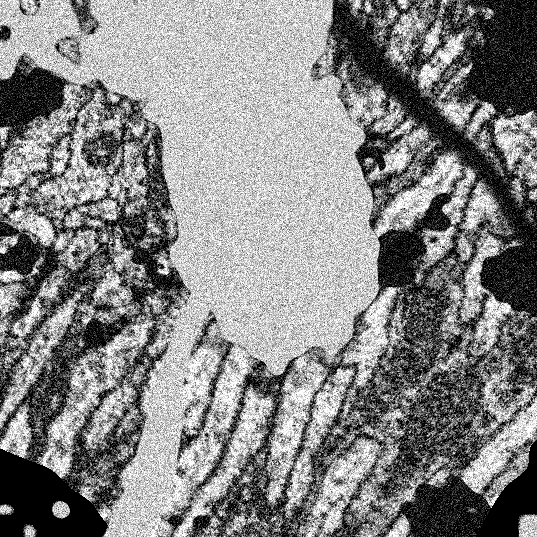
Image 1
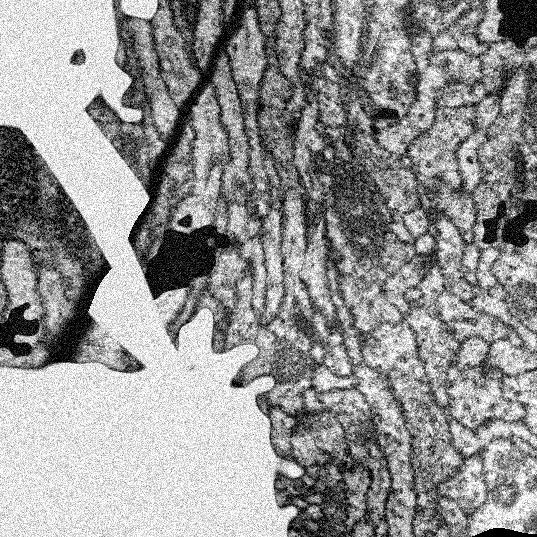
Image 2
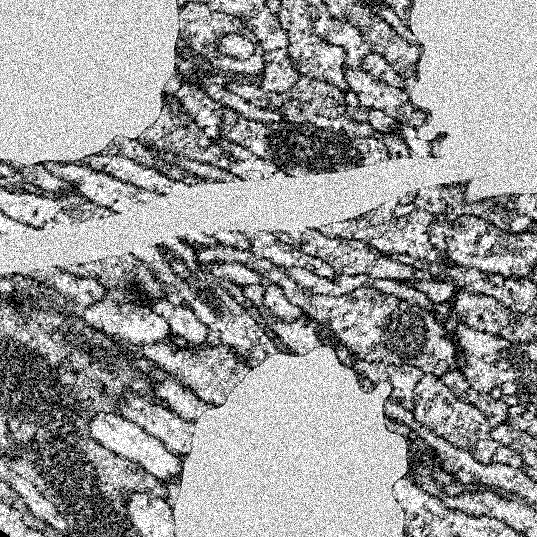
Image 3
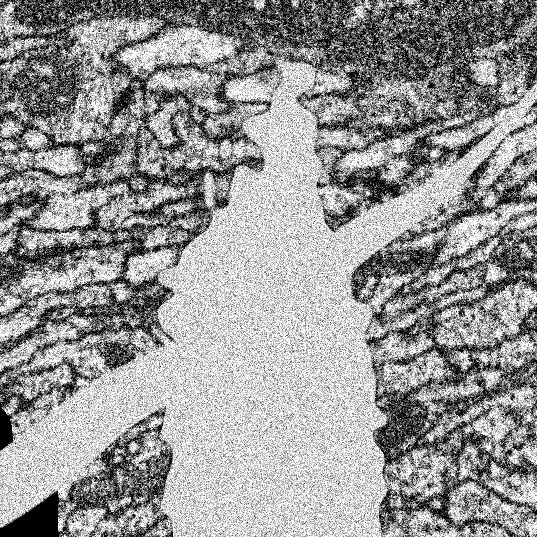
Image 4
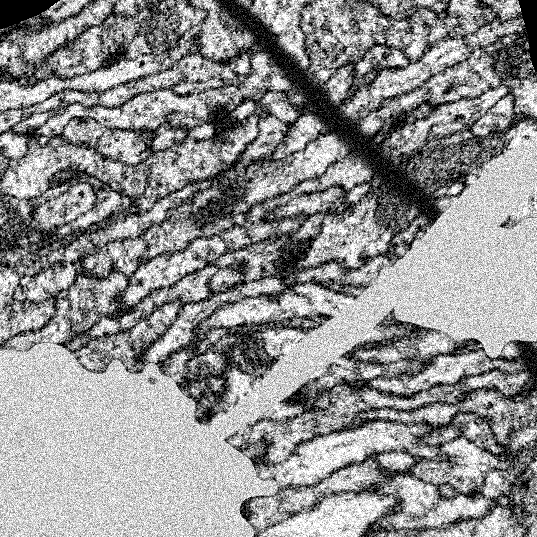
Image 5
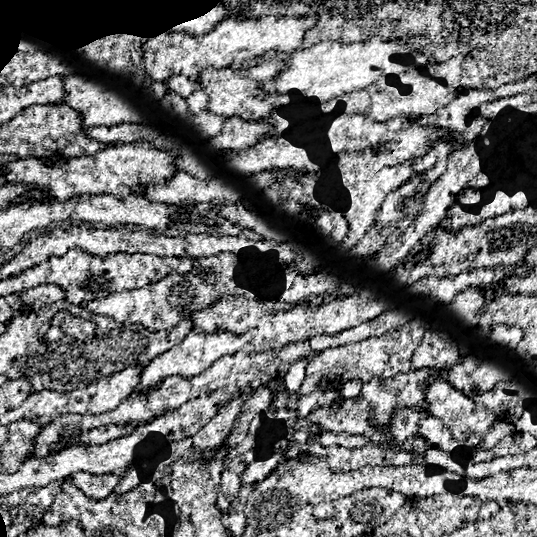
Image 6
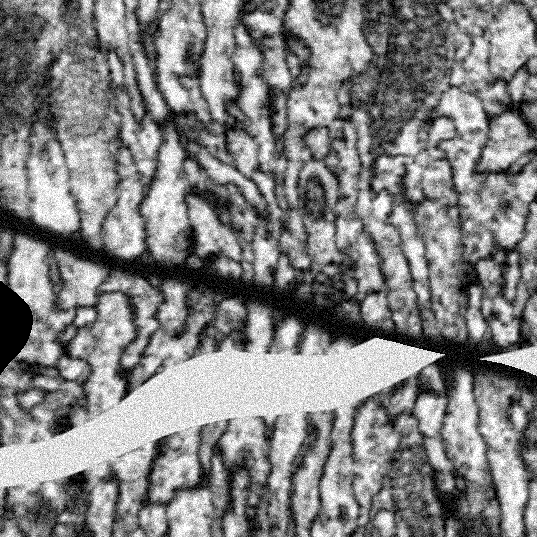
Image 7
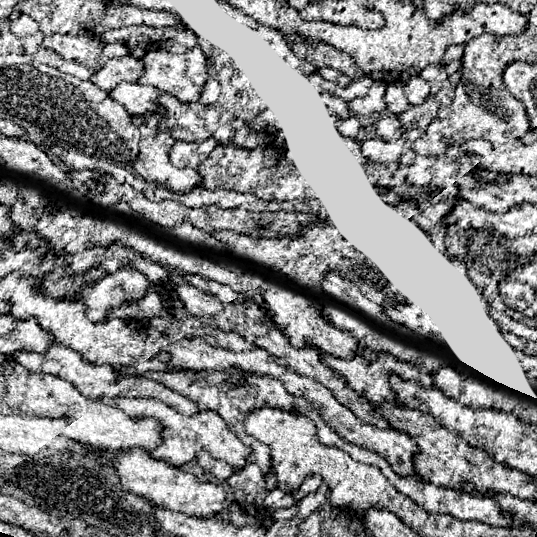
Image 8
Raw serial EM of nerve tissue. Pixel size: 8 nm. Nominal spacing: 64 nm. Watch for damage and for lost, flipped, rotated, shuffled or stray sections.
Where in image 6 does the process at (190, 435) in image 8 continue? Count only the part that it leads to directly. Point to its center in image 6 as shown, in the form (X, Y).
(232, 93)

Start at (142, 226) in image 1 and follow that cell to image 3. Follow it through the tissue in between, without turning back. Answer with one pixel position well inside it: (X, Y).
(321, 103)

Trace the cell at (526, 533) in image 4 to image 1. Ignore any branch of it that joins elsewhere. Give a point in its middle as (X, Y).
(96, 145)

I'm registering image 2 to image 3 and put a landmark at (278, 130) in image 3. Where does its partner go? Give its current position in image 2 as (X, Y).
(350, 166)

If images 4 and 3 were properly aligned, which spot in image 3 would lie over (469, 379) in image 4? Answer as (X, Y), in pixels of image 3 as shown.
(210, 90)

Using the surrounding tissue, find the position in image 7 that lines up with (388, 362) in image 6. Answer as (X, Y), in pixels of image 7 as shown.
(448, 231)

